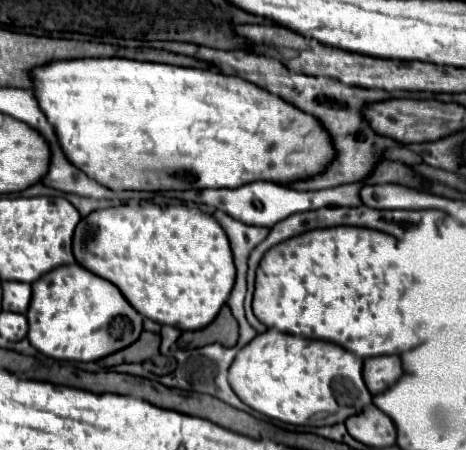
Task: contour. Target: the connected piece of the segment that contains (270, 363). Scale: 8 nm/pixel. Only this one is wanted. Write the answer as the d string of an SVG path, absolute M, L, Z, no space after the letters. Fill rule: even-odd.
M266 330L258 334L252 342L238 350L230 370L228 382L236 396L250 406L252 410L296 426L322 426L324 416L332 416L330 420L344 422L348 416L348 408L338 402L332 390L334 378L346 378L346 370L350 370L350 362L356 360L356 354L326 342L326 340L308 340L276 330ZM338 402L338 412L334 418L334 404Z

